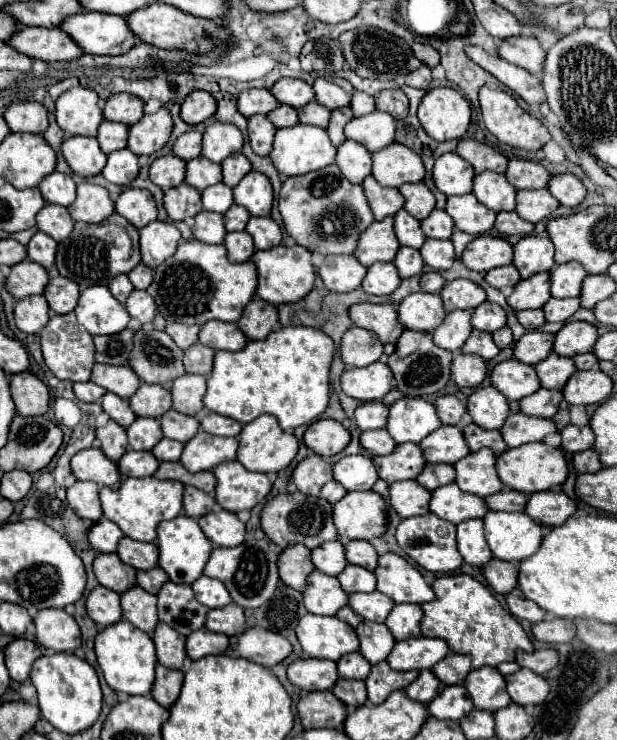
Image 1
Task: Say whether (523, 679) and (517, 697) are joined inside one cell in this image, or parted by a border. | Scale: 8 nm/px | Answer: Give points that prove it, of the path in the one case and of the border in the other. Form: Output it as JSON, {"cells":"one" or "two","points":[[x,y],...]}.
{"cells":"one","points":[[526,685]]}

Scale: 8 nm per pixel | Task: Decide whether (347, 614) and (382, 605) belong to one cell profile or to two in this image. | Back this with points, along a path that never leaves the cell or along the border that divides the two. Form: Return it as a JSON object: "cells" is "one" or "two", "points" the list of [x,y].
{"cells":"two","points":[[348,605],[349,607],[351,607],[351,609],[353,609],[353,611],[355,611],[355,613],[357,613],[357,615],[360,615],[364,620]]}

